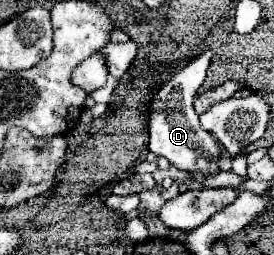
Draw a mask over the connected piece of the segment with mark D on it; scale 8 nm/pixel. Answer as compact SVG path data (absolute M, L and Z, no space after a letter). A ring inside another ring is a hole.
M204 51L200 57L182 65L174 73L174 77L164 87L160 87L158 93L154 95L154 101L164 103L164 107L158 107L156 103L150 107L150 117L148 117L150 143L148 143L148 149L158 157L166 157L170 161L170 165L174 165L176 169L180 169L184 173L202 173L202 175L220 173L220 167L218 167L218 161L222 155L220 145L216 143L214 135L210 135L208 131L202 129L202 125L198 121L198 113L192 107L196 91L206 77L206 69L210 65L210 59L212 59L212 51Z

